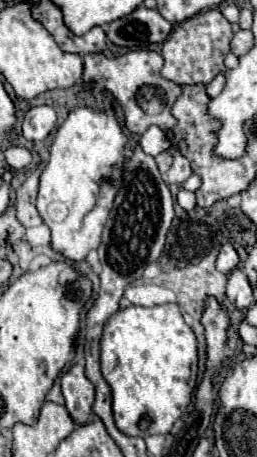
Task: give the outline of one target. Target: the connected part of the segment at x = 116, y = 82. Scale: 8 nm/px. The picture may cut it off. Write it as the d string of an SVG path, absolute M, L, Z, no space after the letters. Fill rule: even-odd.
M133 50L133 52L127 52L119 58L107 58L103 54L85 54L83 56L83 80L85 82L91 82L95 80L97 82L97 88L95 90L107 90L123 108L125 112L125 126L135 132L135 134L143 134L151 124L159 126L161 130L171 130L175 126L175 118L171 114L171 106L173 102L179 98L181 94L181 86L161 78L161 66L163 66L163 58L161 54L157 52L149 52L149 50ZM141 86L163 86L163 90L167 92L167 106L165 110L159 114L159 116L149 116L141 110L141 106L135 102L135 92L141 88Z

